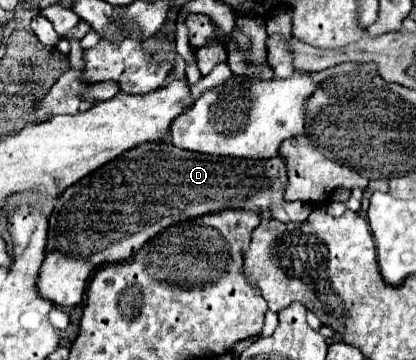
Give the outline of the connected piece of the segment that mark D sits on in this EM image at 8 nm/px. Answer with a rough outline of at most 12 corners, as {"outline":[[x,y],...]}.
{"outline":[[137,145],[67,187],[37,291],[83,301],[103,263],[223,209],[305,221],[287,165]]}

